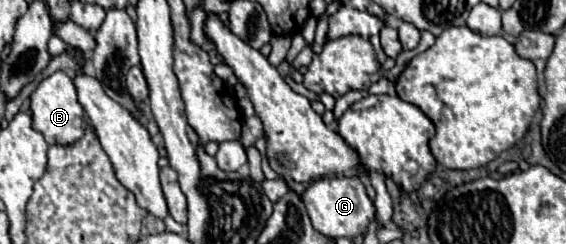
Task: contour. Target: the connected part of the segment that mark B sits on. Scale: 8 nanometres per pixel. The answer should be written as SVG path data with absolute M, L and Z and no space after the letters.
M55 72L37 86L37 90L31 94L31 114L33 114L33 128L41 132L45 136L45 142L51 146L53 144L71 146L83 136L87 128L85 110L77 100L77 88L65 72Z

